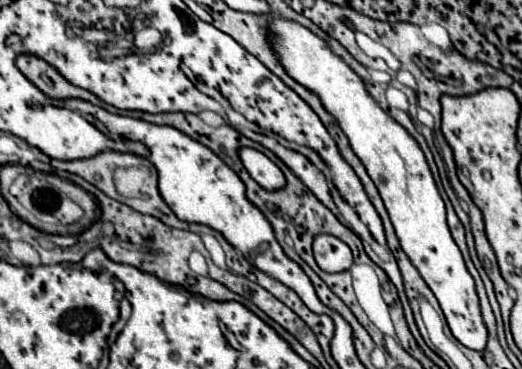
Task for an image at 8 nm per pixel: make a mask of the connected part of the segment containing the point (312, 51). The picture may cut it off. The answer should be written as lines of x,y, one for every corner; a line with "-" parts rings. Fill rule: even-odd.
282,18
272,20
272,32
274,50
280,54
286,72
320,96
326,110
336,116
340,128
348,136
352,150
364,162
388,208
402,250
436,294
454,338
470,348
486,348
488,330
482,322
476,284
450,234
444,200
418,142
374,102
366,92
362,78
358,78
358,74
350,70
350,66
346,66
322,38
298,22

